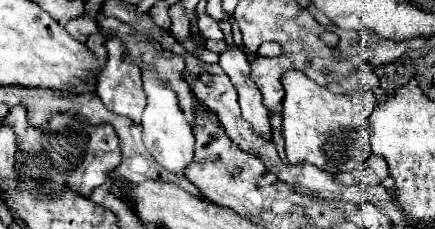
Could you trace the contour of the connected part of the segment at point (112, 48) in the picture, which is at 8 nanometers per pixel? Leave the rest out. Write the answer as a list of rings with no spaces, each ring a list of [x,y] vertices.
[[[118,38],[106,40],[108,62],[96,80],[96,94],[104,106],[116,114],[128,116],[132,122],[140,122],[146,106],[140,68],[126,60],[126,46]]]

